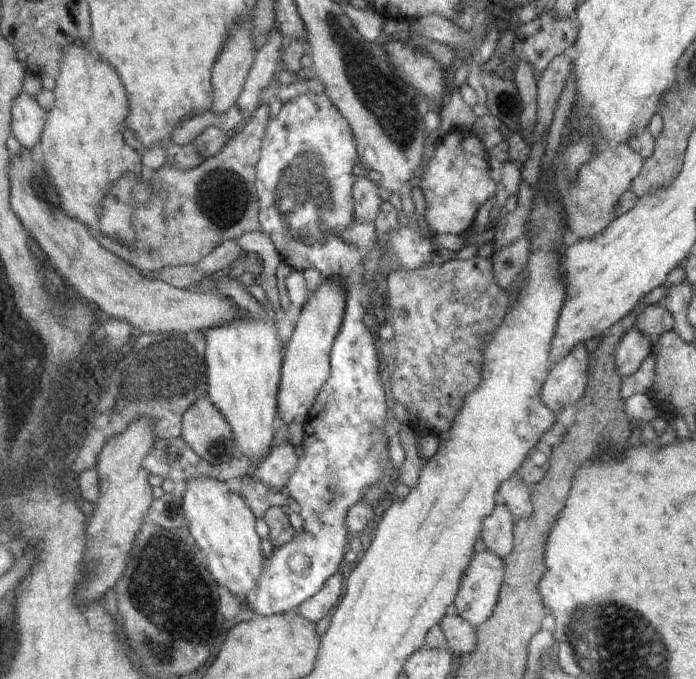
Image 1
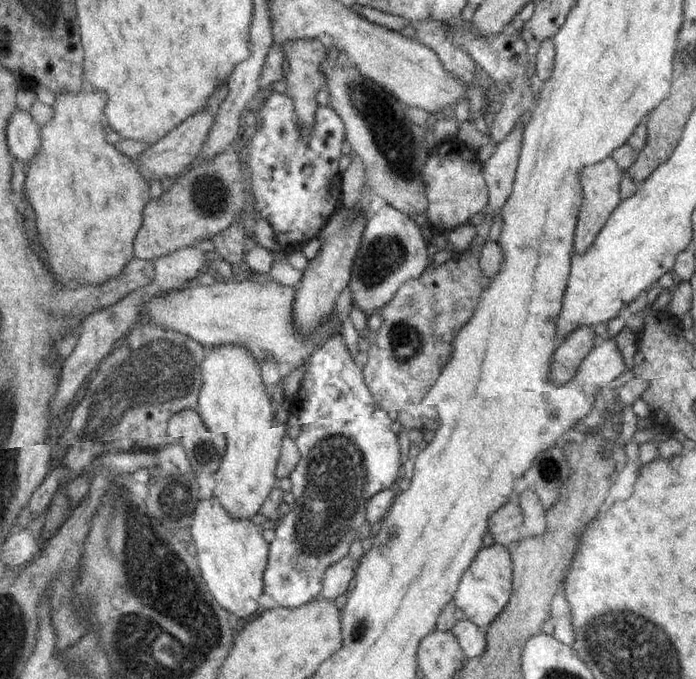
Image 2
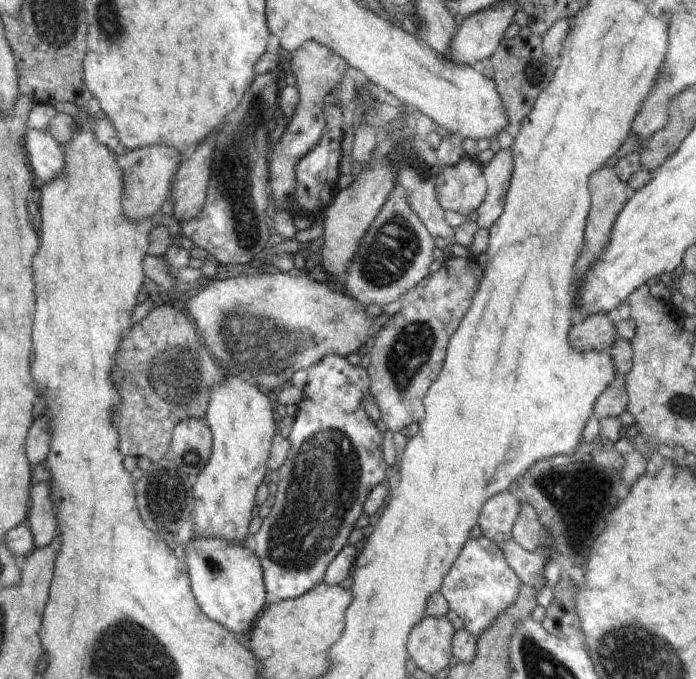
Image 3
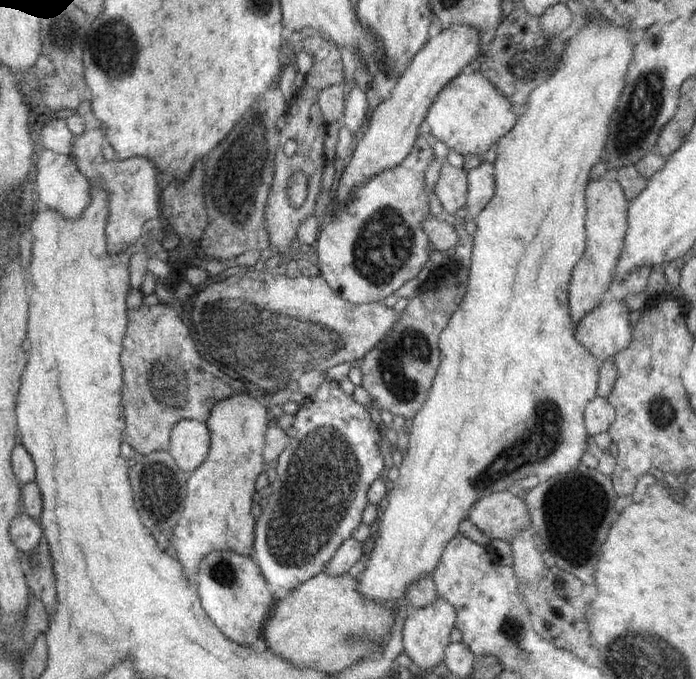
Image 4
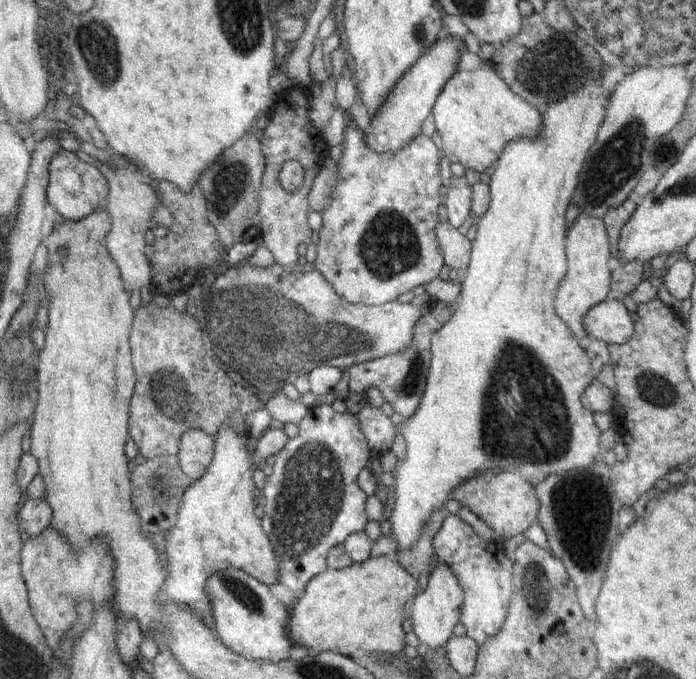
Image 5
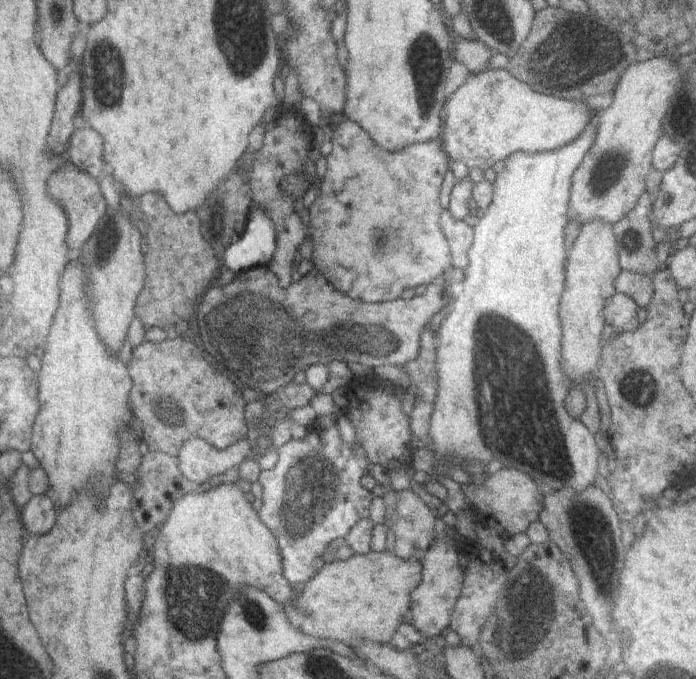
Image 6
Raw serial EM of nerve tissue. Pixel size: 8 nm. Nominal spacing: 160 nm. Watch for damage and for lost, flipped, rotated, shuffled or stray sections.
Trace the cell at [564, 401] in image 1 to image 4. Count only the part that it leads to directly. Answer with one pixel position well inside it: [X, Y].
[607, 331]

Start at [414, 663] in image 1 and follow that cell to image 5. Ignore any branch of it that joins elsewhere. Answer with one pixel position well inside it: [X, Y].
[433, 615]

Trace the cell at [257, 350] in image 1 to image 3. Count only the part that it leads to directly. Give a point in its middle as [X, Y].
[242, 420]

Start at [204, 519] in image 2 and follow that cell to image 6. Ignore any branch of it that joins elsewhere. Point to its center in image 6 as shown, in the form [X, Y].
[254, 630]

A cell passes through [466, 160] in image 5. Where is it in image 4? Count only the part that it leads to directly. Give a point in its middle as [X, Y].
[470, 115]

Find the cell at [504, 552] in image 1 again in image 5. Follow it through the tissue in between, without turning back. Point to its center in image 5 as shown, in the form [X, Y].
[504, 502]

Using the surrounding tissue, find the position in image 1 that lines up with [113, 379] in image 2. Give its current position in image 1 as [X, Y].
[120, 378]

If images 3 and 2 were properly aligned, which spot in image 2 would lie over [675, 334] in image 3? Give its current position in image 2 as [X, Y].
[668, 335]

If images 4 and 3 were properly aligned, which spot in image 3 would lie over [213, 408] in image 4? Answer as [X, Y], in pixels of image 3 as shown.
[216, 410]

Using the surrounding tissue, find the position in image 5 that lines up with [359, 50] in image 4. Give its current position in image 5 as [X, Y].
[355, 47]

